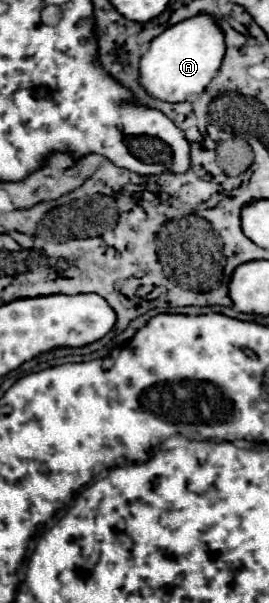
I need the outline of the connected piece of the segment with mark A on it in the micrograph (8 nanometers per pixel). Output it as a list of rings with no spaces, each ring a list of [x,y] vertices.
[[[192,17],[180,25],[168,27],[150,43],[148,53],[140,59],[138,81],[150,97],[168,103],[182,103],[206,89],[222,65],[224,49],[224,35],[216,21],[212,21],[212,17]]]

